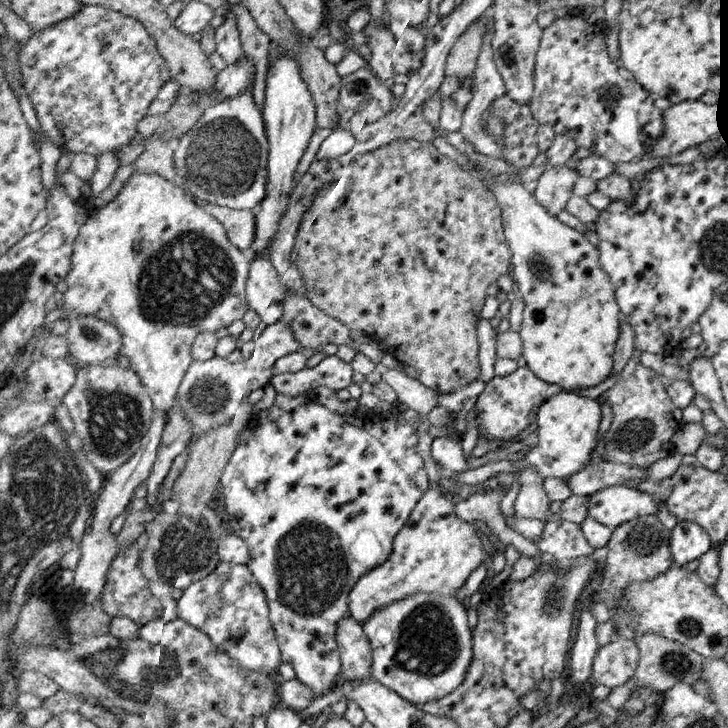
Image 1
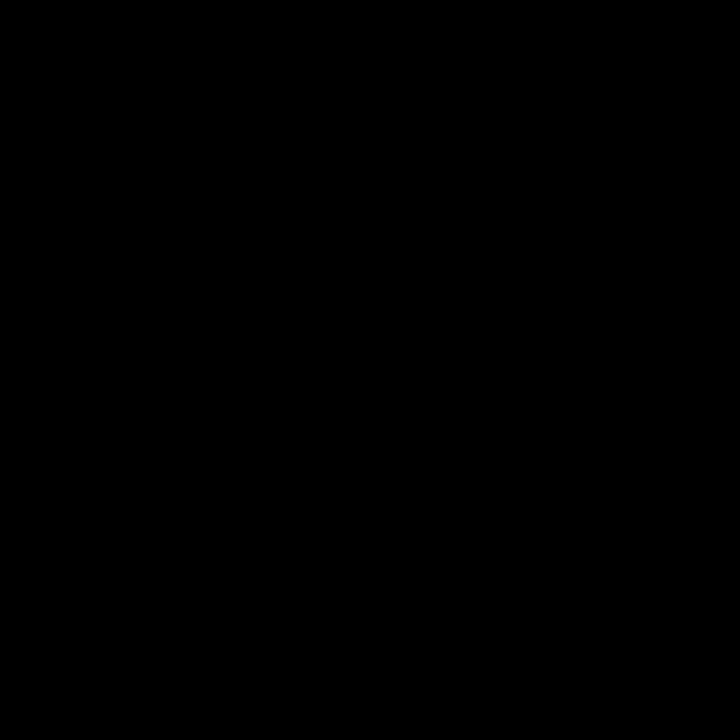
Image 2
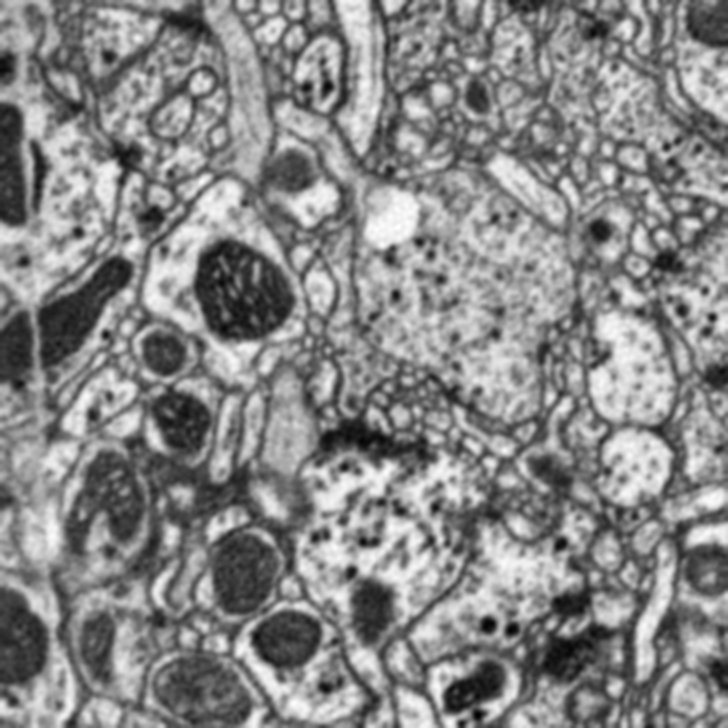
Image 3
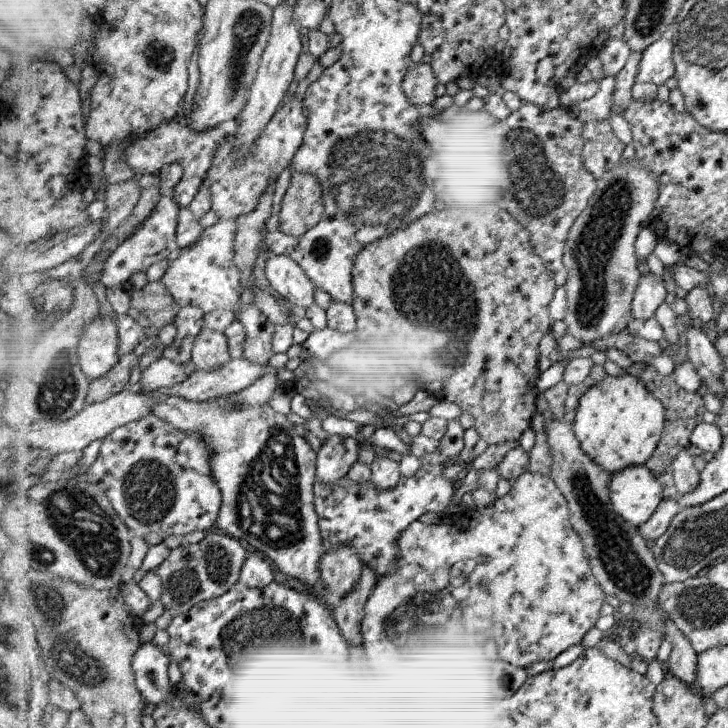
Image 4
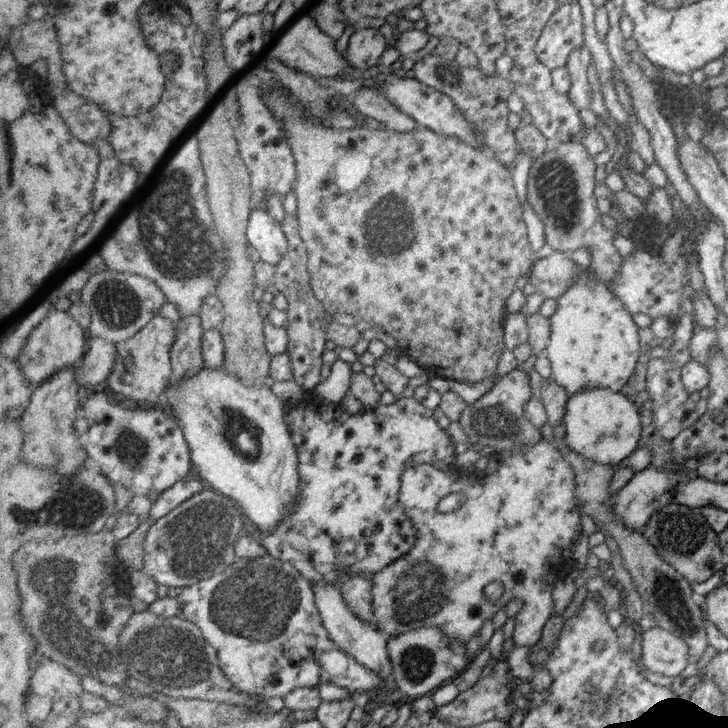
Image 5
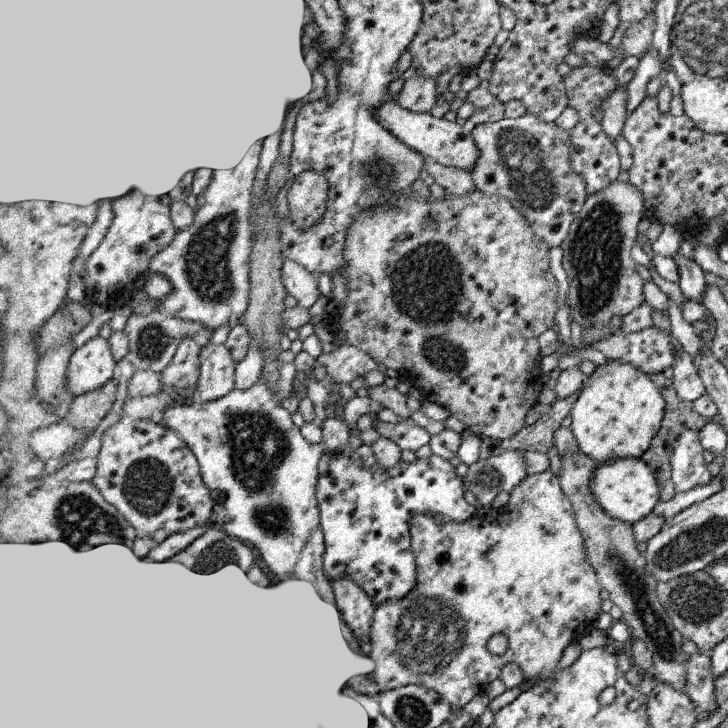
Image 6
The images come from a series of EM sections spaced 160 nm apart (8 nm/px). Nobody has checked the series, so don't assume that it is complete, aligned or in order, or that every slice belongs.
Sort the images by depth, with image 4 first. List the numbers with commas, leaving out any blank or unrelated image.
4, 6, 5, 3, 1

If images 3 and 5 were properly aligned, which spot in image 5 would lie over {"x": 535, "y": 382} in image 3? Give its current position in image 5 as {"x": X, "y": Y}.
{"x": 494, "y": 339}

